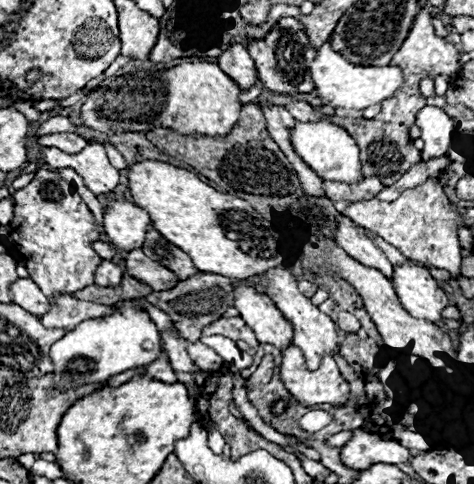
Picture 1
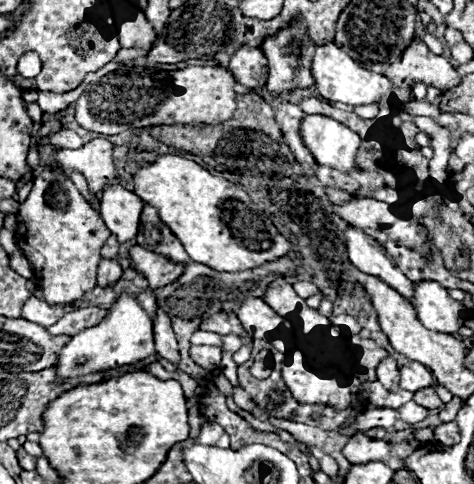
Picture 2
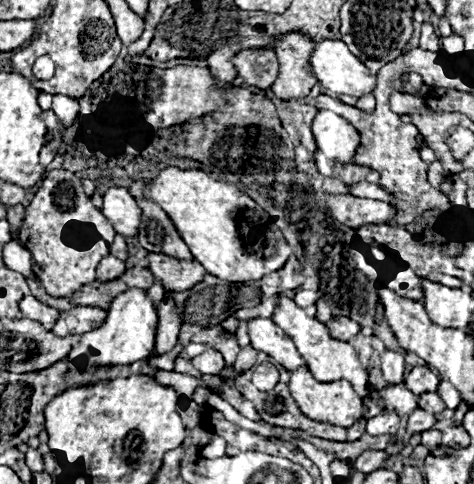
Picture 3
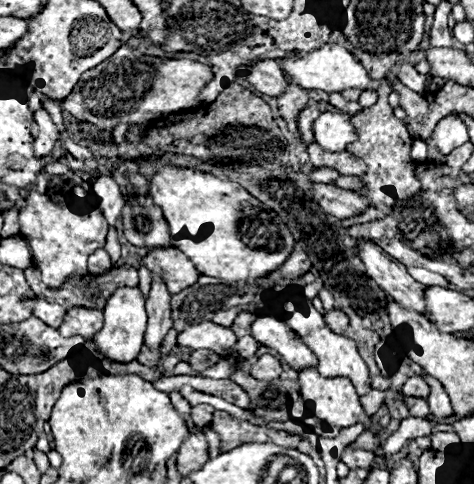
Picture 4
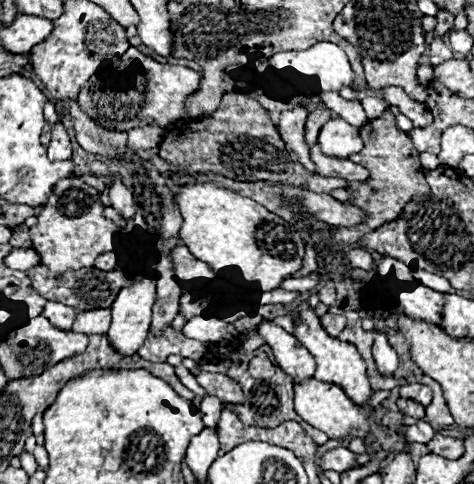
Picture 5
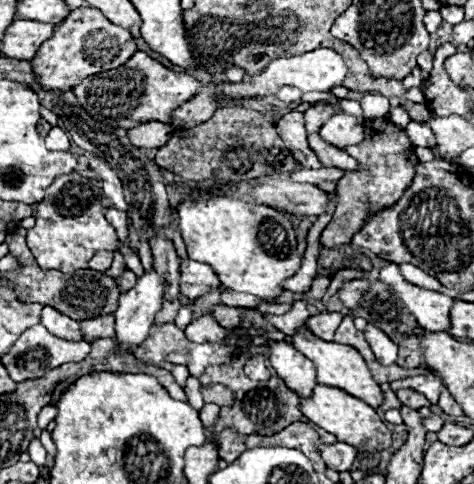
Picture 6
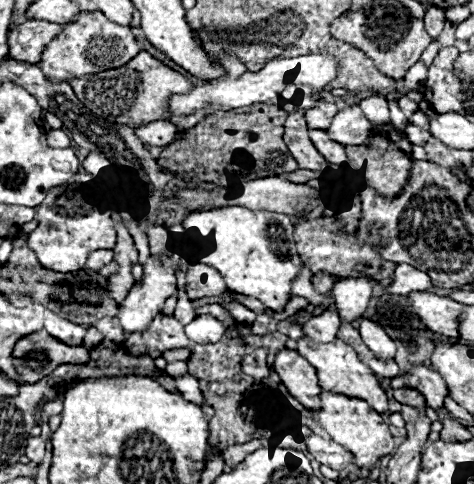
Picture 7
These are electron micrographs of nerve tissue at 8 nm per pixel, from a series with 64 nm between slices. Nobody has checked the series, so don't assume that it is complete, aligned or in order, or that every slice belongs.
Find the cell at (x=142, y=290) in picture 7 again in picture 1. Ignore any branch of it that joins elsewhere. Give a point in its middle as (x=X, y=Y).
(x=98, y=350)

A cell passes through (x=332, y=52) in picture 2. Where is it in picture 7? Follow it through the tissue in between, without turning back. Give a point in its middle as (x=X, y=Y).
(x=317, y=71)

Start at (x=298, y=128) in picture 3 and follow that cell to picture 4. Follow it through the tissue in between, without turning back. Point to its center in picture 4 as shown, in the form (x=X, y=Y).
(x=305, y=118)

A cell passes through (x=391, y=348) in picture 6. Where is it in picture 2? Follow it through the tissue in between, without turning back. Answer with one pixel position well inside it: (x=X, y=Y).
(x=388, y=374)

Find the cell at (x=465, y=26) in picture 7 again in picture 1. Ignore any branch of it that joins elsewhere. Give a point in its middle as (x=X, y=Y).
(x=472, y=41)

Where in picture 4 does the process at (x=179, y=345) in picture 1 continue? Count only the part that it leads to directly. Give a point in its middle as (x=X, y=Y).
(x=160, y=322)

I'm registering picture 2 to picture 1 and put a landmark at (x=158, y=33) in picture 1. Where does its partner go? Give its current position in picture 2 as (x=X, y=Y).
(x=159, y=37)

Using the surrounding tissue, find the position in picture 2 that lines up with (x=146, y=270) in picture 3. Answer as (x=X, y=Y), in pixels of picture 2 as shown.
(x=139, y=267)

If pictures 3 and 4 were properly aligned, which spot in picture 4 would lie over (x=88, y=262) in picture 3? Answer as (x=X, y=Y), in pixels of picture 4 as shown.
(x=81, y=257)

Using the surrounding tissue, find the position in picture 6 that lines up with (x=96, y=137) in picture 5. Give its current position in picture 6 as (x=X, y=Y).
(x=92, y=134)

